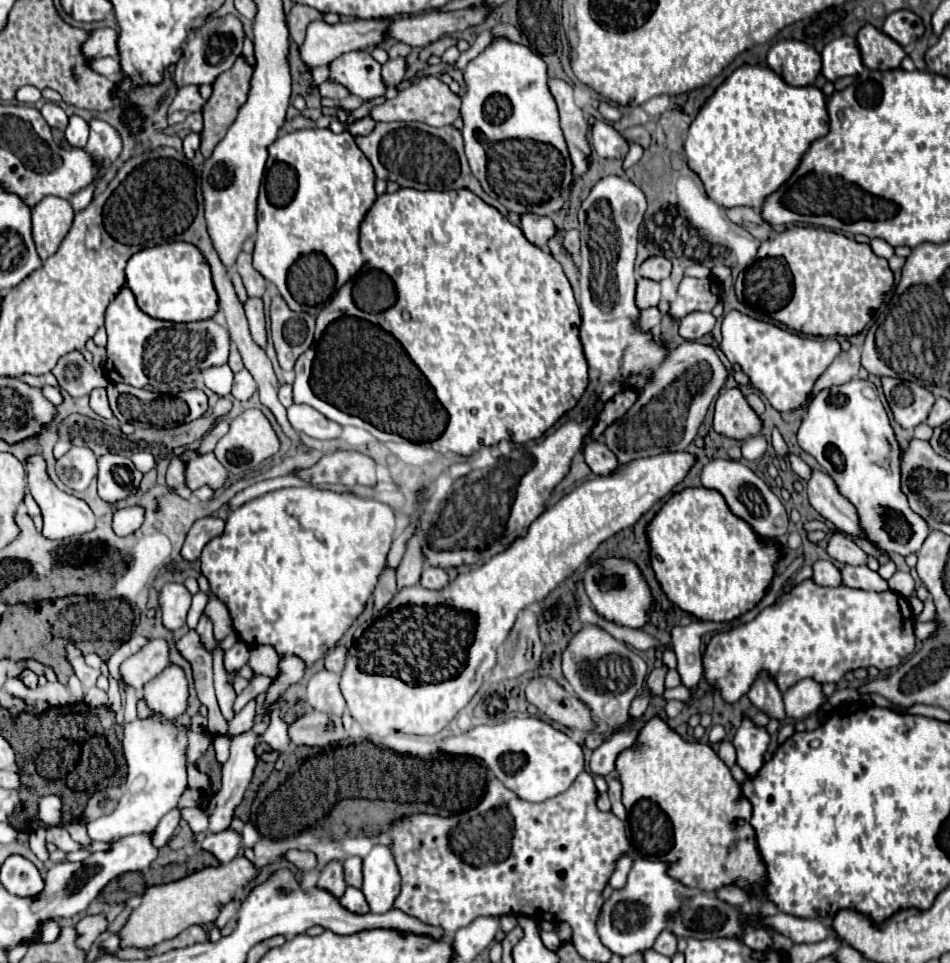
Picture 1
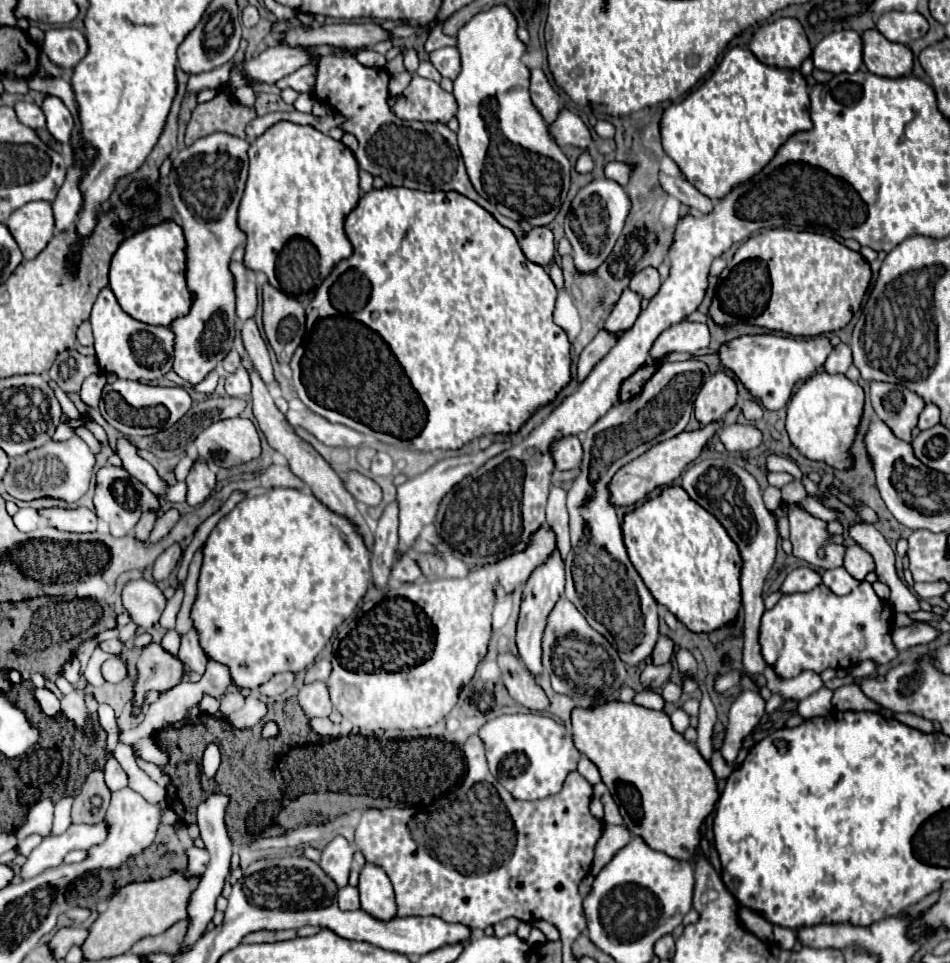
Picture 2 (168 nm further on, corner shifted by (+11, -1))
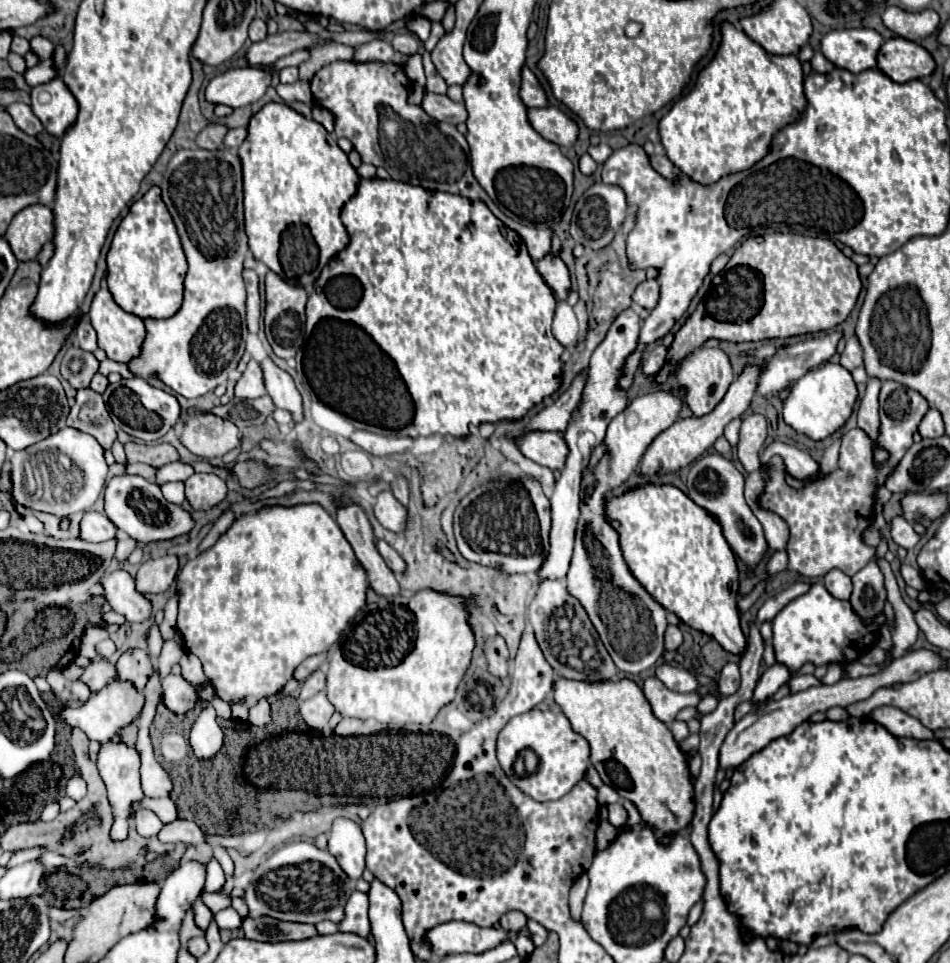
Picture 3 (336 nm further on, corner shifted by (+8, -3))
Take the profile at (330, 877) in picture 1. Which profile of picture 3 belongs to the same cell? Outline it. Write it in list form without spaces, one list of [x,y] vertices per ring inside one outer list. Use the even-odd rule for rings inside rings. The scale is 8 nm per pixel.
[[[347,817],[335,819],[331,831],[329,831],[329,851],[337,857],[343,871],[349,875],[349,879],[359,879],[365,869],[365,841],[363,831],[357,821],[351,821]]]

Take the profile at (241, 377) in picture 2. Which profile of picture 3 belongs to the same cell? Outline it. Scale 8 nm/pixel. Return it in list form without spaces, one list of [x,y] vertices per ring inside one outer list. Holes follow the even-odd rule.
[[[251,359],[243,377],[235,385],[235,397],[237,399],[257,399],[261,395],[265,395],[263,371],[261,371],[261,365]]]

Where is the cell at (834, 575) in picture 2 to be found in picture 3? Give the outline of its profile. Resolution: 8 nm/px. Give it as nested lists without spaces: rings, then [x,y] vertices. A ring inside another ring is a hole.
[[[831,569],[825,577],[823,577],[823,585],[825,589],[837,597],[837,599],[849,599],[851,597],[851,577],[847,577],[843,571],[839,569]]]

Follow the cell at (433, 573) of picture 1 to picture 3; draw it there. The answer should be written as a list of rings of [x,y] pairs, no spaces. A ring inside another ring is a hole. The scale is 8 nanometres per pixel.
[[[377,539],[375,545],[377,545],[377,551],[381,553],[381,557],[385,559],[387,567],[389,567],[393,573],[403,573],[403,571],[405,571],[405,561],[401,559],[401,555],[399,555],[391,545],[387,545],[387,543],[381,541],[381,539]]]

